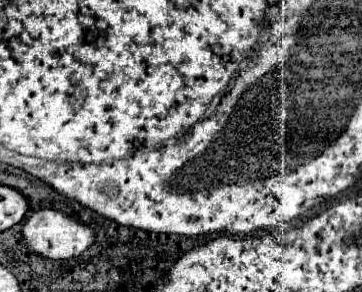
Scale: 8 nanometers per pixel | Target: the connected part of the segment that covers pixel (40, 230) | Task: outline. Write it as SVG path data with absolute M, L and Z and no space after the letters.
M58 210L34 212L24 222L20 234L22 234L22 240L30 252L34 252L42 258L48 258L48 260L68 260L68 258L80 256L94 242L94 232L86 224L82 224L80 220L74 220L72 216L58 212Z

